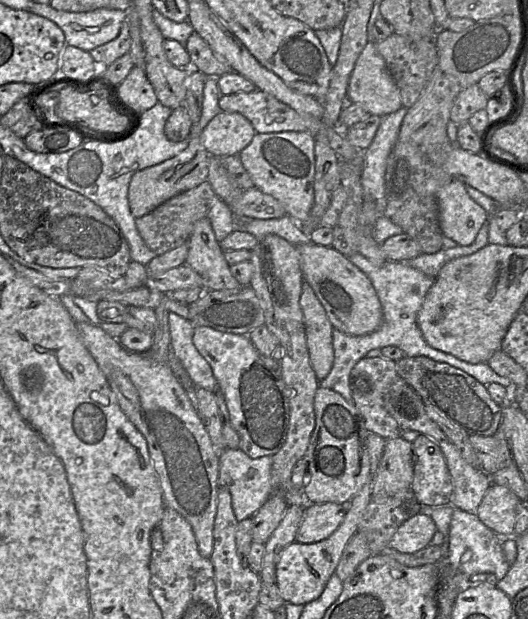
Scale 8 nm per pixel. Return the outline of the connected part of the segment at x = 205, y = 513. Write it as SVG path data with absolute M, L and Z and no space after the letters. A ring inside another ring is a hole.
M163 301L154 311L156 312L156 329L153 333L153 345L149 351L144 353L126 350L117 339L112 338L99 325L91 322L76 323L76 328L81 341L96 361L115 394L119 407L147 442L165 507L174 509L188 521L199 553L205 558L210 558L213 551L213 529L220 487L218 483L219 456L214 451L200 416L166 360L170 351L169 312L163 307Z

